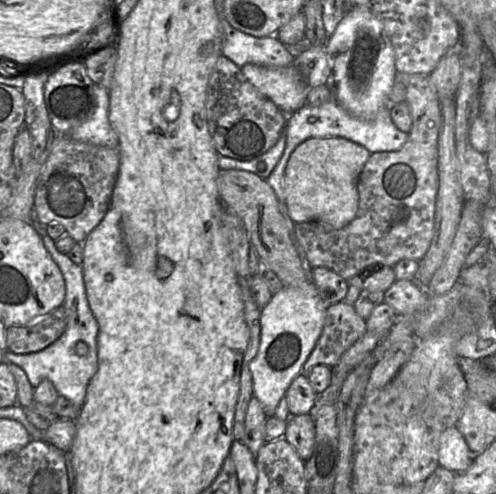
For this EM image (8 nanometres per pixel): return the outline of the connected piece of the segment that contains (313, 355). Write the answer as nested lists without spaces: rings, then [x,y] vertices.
[[[340,301],[327,306],[321,335],[305,361],[301,374],[307,377],[318,364],[334,367],[343,353],[366,331],[366,320],[357,314],[354,305]]]

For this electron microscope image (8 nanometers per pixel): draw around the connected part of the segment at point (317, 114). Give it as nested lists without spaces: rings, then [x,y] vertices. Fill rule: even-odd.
[[[332,92],[332,97],[330,100],[327,102],[319,105],[319,106],[310,106],[308,104],[305,104],[302,108],[299,110],[291,113],[288,115],[287,120],[286,120],[286,127],[285,127],[285,134],[286,134],[286,145],[284,152],[278,161],[276,167],[273,169],[269,177],[266,179],[269,183],[269,185],[273,188],[277,199],[278,199],[278,204],[279,204],[279,210],[281,214],[283,215],[289,235],[292,239],[292,241],[295,243],[295,232],[294,232],[294,225],[295,223],[291,220],[289,214],[288,214],[288,209],[286,205],[286,198],[285,198],[285,192],[284,192],[284,177],[285,177],[285,169],[287,162],[289,160],[290,155],[298,146],[300,143],[303,141],[309,139],[309,138],[315,138],[315,137],[342,137],[346,138],[348,140],[351,140],[364,148],[366,148],[370,153],[374,152],[382,152],[382,151],[397,151],[402,148],[402,146],[406,143],[408,140],[409,134],[402,132],[399,130],[396,125],[394,124],[391,114],[390,114],[390,108],[388,106],[382,107],[372,120],[362,120],[354,117],[351,115],[349,112],[347,112],[345,109],[343,109],[336,99],[333,97],[333,92]]]

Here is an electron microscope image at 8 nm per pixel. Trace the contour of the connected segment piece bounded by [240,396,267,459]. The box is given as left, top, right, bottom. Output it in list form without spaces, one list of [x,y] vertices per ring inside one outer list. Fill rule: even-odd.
[[[252,396],[246,410],[244,436],[240,440],[253,454],[254,459],[259,449],[266,442],[265,424],[267,416],[260,401]]]

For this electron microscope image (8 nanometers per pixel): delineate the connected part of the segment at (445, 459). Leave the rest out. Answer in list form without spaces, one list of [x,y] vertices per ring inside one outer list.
[[[456,426],[448,428],[440,437],[439,465],[454,473],[466,471],[475,454],[469,449],[463,435]]]

